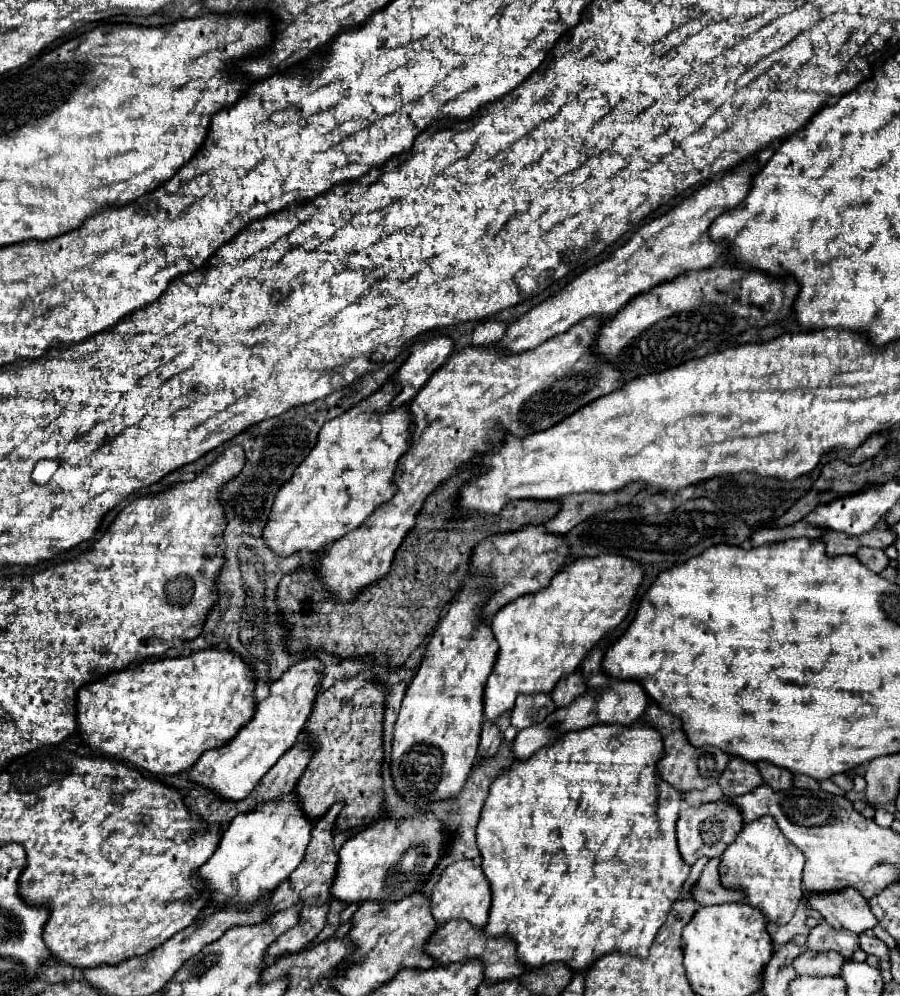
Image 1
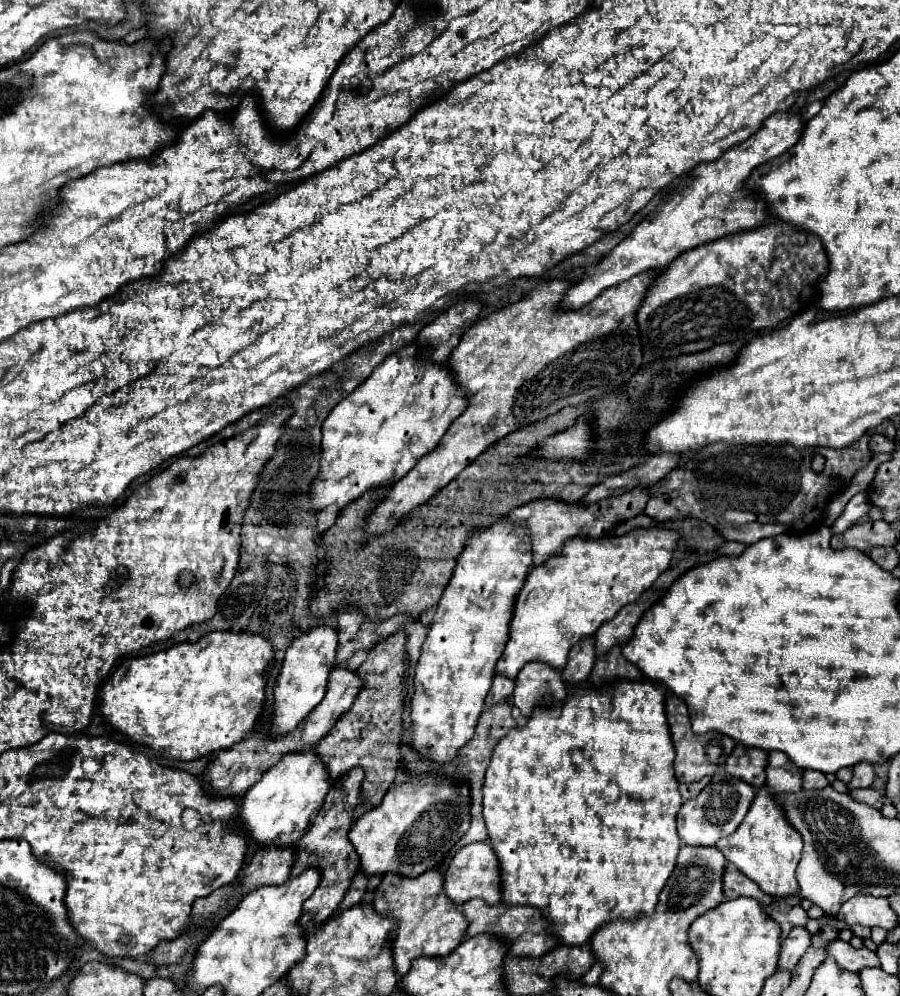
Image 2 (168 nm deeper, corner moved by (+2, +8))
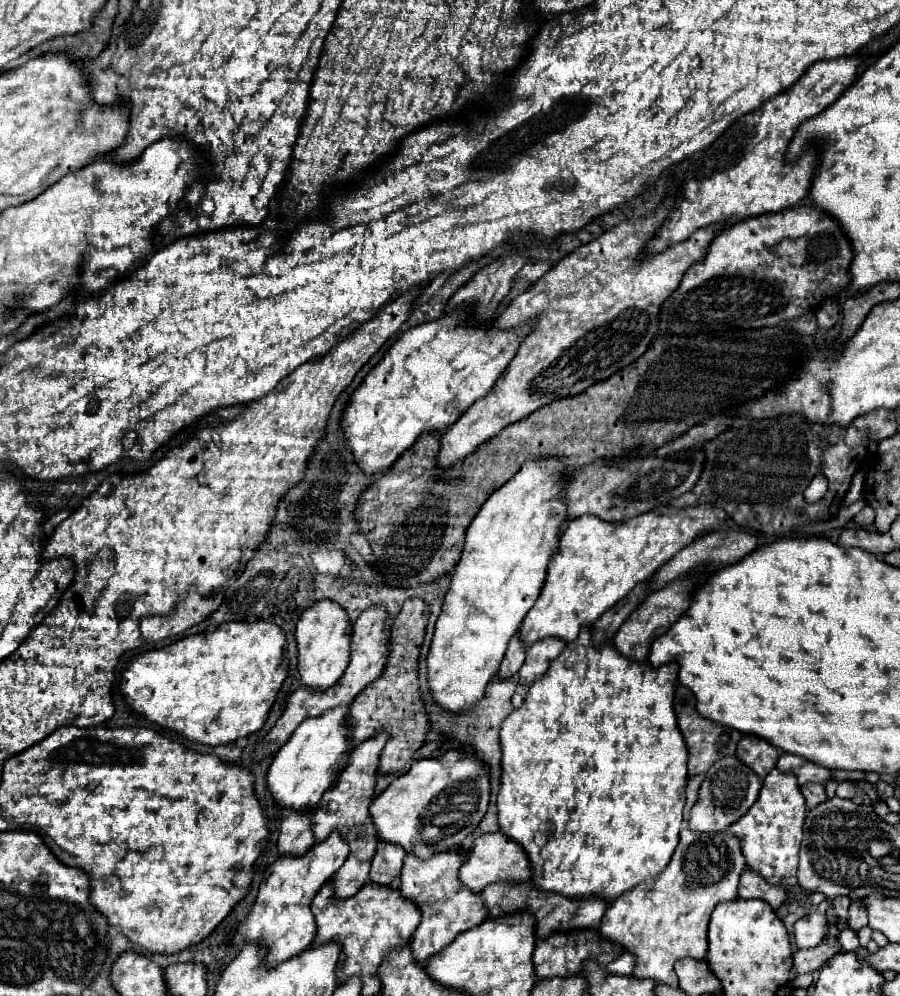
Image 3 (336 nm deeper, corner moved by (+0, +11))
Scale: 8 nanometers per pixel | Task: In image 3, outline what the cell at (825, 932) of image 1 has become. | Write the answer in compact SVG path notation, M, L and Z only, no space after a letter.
M844 926L844 928L840 930L840 934L838 934L838 942L840 942L840 944L842 944L842 948L844 948L844 950L848 950L848 952L852 952L852 950L860 948L856 932L852 932L848 926Z

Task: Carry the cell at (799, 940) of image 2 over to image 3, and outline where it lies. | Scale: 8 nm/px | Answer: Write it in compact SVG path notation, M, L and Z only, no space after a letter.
M810 910L804 918L800 918L794 924L794 938L796 938L796 948L814 948L820 942L820 934L826 930L826 918L818 910Z

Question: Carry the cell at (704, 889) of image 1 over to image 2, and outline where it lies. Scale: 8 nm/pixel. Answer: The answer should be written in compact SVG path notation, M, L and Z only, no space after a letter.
M730 863L726 865L726 873L724 873L724 895L726 899L754 897L762 905L770 905L774 901L774 897L770 897L768 893L762 893L762 889L754 881L750 881L744 873L740 873L736 865L730 865Z

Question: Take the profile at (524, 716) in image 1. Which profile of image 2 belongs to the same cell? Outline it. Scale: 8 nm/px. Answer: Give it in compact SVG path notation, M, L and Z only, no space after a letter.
M530 661L530 665L518 673L512 701L522 711L522 715L528 717L546 695L552 699L566 699L566 685L562 675L554 673L554 669L546 669L542 661Z

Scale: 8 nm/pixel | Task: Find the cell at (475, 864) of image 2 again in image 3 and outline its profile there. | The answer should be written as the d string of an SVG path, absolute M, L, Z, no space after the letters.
M480 834L474 840L472 850L468 852L464 864L460 866L460 882L472 892L484 890L488 884L494 882L506 882L506 884L520 884L528 882L528 858L524 858L524 852L516 842L508 842L502 834Z

